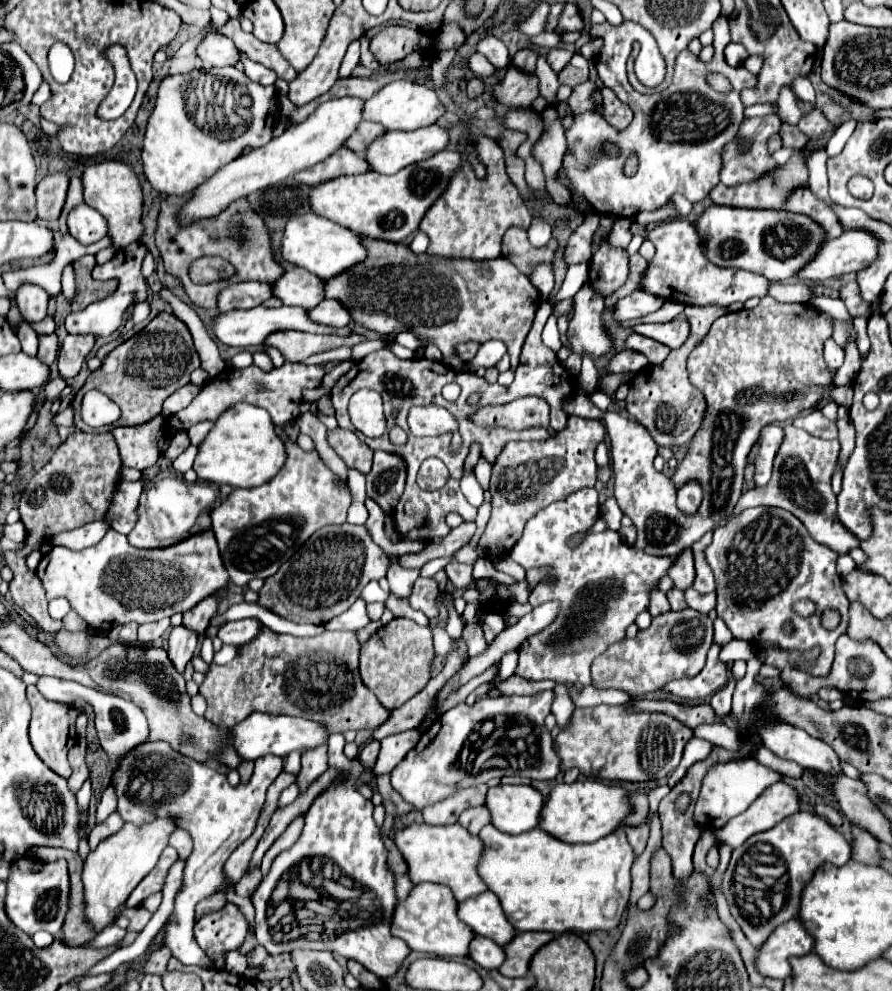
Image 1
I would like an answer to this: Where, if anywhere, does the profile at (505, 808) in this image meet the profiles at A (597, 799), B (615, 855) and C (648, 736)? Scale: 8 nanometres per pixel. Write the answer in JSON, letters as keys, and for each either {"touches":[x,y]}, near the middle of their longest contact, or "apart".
{"A":{"touches":[539,812]},"B":{"touches":[511,833]},"C":"apart"}

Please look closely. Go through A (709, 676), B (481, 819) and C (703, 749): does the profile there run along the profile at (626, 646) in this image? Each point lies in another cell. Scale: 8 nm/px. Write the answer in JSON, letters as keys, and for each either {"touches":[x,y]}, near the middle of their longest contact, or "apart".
{"A":{"touches":[695,675]},"B":"apart","C":"apart"}

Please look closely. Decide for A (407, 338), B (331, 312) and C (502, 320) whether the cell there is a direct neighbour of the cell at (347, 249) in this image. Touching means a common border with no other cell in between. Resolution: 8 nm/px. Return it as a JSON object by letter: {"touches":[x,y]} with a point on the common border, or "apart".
{"A":"apart","B":"apart","C":{"touches":[351,265]}}

